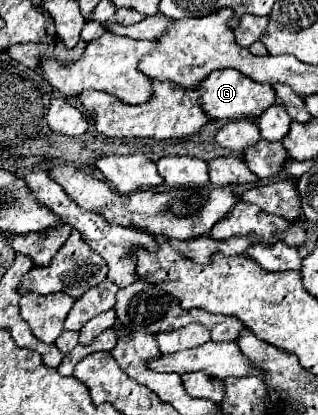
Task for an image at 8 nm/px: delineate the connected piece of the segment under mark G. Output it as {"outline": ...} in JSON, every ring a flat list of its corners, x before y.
{"outline":[[214,71,214,75,208,75,206,83,202,83,202,87,198,87,198,93,200,93,200,103,202,103,202,107,210,119,258,121,260,115,268,107,282,103,272,85,254,83,254,81,246,79,244,75,238,75,238,71]]}

